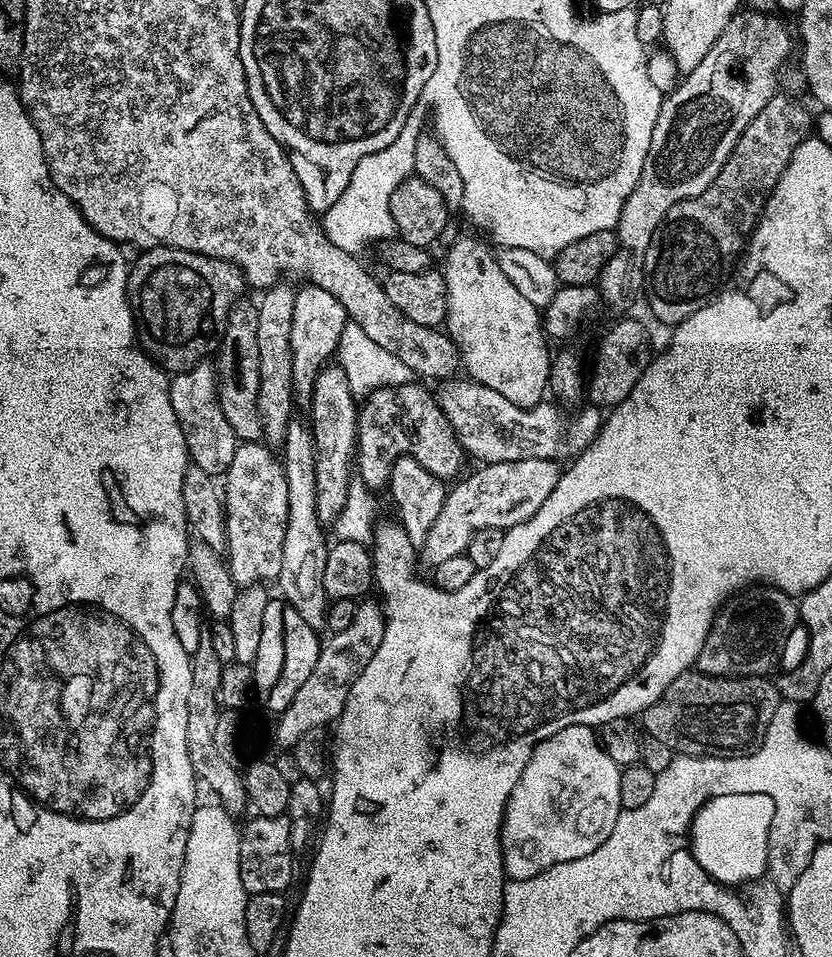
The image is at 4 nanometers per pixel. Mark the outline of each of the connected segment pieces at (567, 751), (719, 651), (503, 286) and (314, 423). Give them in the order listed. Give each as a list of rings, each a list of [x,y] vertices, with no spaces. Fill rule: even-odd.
[[[575,724],[574,726],[566,726],[566,730],[558,730],[558,734],[550,734],[545,740],[538,742],[532,748],[530,758],[526,762],[526,766],[522,770],[522,774],[518,778],[518,782],[514,786],[510,798],[506,802],[504,821],[500,827],[500,845],[502,846],[502,854],[504,855],[505,873],[511,879],[527,881],[538,878],[543,871],[552,871],[552,868],[558,867],[559,864],[577,863],[590,856],[595,856],[596,852],[609,847],[608,839],[610,838],[610,834],[614,834],[614,822],[618,822],[622,811],[620,799],[618,798],[618,782],[620,781],[621,771],[622,769],[606,755],[606,750],[602,750],[597,729],[593,725]]]
[[[757,582],[728,597],[720,606],[706,634],[706,642],[698,654],[695,667],[711,676],[763,676],[767,677],[780,664],[784,647],[792,636],[796,624],[801,623],[800,605],[791,592],[783,592],[767,582]]]
[[[464,236],[449,246],[442,275],[448,295],[446,331],[460,349],[463,371],[476,383],[490,386],[490,390],[498,390],[502,398],[510,398],[510,402],[518,406],[532,408],[535,404],[541,403],[545,399],[544,391],[547,393],[550,388],[549,341],[546,339],[541,309],[530,306],[529,300],[512,285],[510,278],[502,274],[502,266],[498,266],[496,261],[496,252],[472,236]]]
[[[330,362],[320,369],[312,387],[308,405],[308,423],[315,442],[316,508],[323,525],[335,523],[346,504],[349,482],[354,472],[354,459],[358,450],[357,418],[358,402],[350,390],[346,372],[339,363]]]

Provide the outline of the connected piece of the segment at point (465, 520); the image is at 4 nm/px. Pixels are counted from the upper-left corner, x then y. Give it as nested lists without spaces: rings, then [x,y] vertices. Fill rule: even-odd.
[[[542,458],[484,464],[477,468],[480,468],[477,472],[457,479],[447,489],[438,519],[430,526],[430,534],[426,534],[426,542],[418,552],[423,563],[425,560],[429,566],[435,566],[446,562],[446,558],[465,555],[476,532],[487,528],[507,530],[526,522],[550,498],[550,490],[558,486],[562,471],[557,461]]]

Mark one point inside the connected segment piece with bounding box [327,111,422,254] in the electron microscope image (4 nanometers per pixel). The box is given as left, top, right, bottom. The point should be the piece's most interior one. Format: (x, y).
(365, 204)

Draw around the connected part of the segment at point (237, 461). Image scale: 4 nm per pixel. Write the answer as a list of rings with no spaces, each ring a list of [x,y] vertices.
[[[243,441],[224,475],[226,558],[239,587],[275,581],[282,568],[284,534],[288,520],[288,486],[281,459],[265,443]]]

